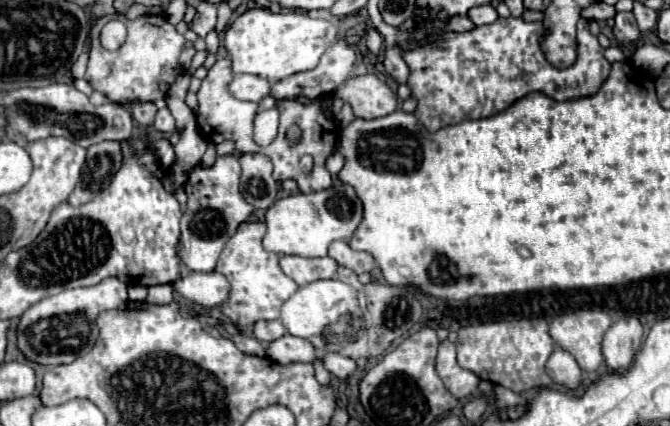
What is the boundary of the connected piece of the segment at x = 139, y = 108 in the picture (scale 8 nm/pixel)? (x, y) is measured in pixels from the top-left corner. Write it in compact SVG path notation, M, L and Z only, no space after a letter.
M133 103L131 107L133 119L141 125L153 125L155 113L157 113L157 107L153 103Z

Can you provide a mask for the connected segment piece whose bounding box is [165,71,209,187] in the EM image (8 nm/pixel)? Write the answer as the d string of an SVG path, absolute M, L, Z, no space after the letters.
M187 71L179 73L179 77L171 85L167 99L165 99L167 109L175 117L177 131L179 131L179 143L175 145L177 161L173 163L173 173L171 173L173 187L179 187L181 183L185 183L187 169L191 169L193 165L197 165L201 161L201 157L209 145L207 139L199 133L195 113L185 103L185 95L189 91L189 81L191 81L191 73L187 73Z

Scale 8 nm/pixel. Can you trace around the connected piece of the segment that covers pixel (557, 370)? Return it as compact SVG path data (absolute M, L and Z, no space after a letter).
M555 347L555 351L551 353L547 361L547 375L553 379L553 383L573 391L581 385L581 369L577 361L571 357L571 353L563 351L561 347Z

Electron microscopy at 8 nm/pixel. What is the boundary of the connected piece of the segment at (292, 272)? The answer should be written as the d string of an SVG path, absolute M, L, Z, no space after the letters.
M283 255L279 261L283 273L291 277L297 285L307 285L319 279L333 279L337 273L337 263L331 257L307 259L297 255Z

